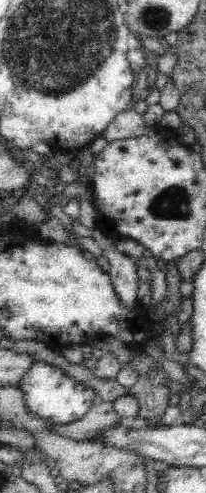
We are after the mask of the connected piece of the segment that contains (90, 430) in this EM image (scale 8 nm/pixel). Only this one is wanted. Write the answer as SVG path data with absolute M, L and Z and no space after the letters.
M97 401L92 405L88 412L77 421L70 425L54 426L62 437L71 437L76 441L93 440L101 430L113 427L121 422L120 417L115 413L114 406L110 402Z

